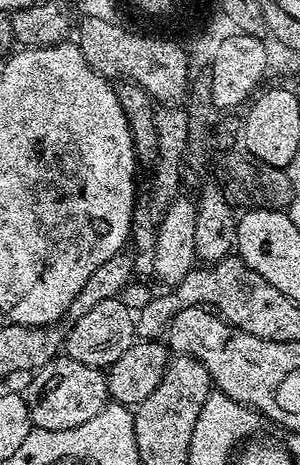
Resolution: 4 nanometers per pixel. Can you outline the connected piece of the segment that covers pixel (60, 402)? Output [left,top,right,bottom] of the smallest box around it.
[25,357,108,431]

